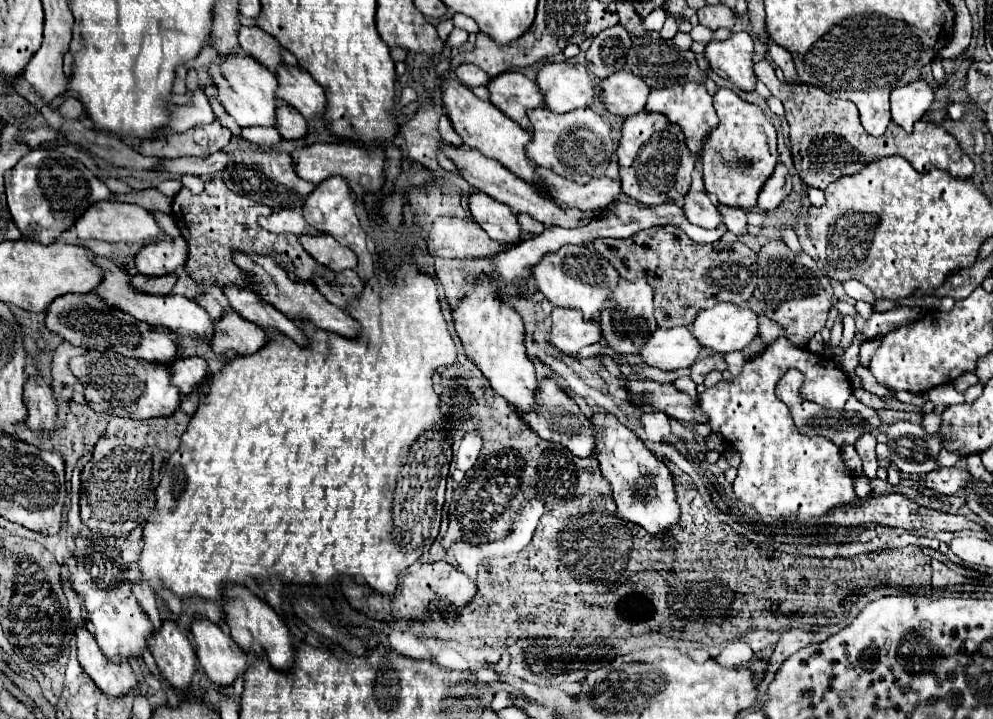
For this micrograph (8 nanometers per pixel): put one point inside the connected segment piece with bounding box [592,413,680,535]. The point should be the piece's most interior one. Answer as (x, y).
(643, 488)

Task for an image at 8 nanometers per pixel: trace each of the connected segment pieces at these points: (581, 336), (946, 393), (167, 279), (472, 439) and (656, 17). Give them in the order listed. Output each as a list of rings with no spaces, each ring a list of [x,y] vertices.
[[[556,307],[552,311],[552,333],[550,345],[566,355],[576,355],[582,347],[598,343],[602,329],[598,321],[584,321],[576,309]]]
[[[948,383],[948,385],[938,385],[938,387],[930,389],[928,401],[934,407],[948,407],[948,405],[954,405],[954,403],[964,403],[964,397],[962,397],[962,393],[958,393],[954,389],[952,383]]]
[[[134,275],[130,277],[130,283],[136,291],[148,293],[148,295],[168,295],[176,283],[176,275],[164,275],[164,277],[144,277]]]
[[[466,433],[464,439],[460,441],[460,447],[456,453],[456,469],[468,471],[474,465],[480,449],[482,449],[480,435],[478,433]]]
[[[658,7],[656,11],[652,11],[652,13],[644,19],[644,27],[660,27],[660,25],[664,23],[664,19],[666,19],[666,13],[664,13],[662,7]]]

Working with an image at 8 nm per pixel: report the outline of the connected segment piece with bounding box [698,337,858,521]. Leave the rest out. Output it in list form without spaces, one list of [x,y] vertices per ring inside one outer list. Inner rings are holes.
[[[778,337],[764,353],[746,361],[740,375],[732,377],[732,381],[718,381],[700,393],[698,405],[708,415],[712,433],[722,435],[740,453],[742,461],[732,483],[736,499],[750,505],[762,517],[806,521],[818,519],[834,507],[850,505],[858,495],[854,493],[854,479],[842,461],[840,447],[822,435],[808,437],[798,433],[790,409],[776,397],[774,387],[788,369],[802,371],[802,397],[824,409],[842,409],[852,395],[850,379],[832,359],[796,347],[786,337]]]

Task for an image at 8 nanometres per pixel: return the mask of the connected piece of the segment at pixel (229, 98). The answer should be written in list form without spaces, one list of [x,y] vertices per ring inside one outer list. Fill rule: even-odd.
[[[228,55],[220,65],[212,65],[210,73],[218,89],[218,101],[234,117],[240,127],[274,127],[276,129],[276,77],[248,55]]]

